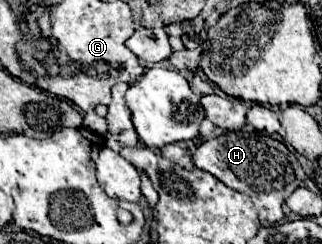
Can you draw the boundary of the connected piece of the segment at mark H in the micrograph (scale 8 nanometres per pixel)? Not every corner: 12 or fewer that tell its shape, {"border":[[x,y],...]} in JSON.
{"border":[[258,131],[202,143],[194,167],[248,195],[262,223],[306,179],[296,155]]}

